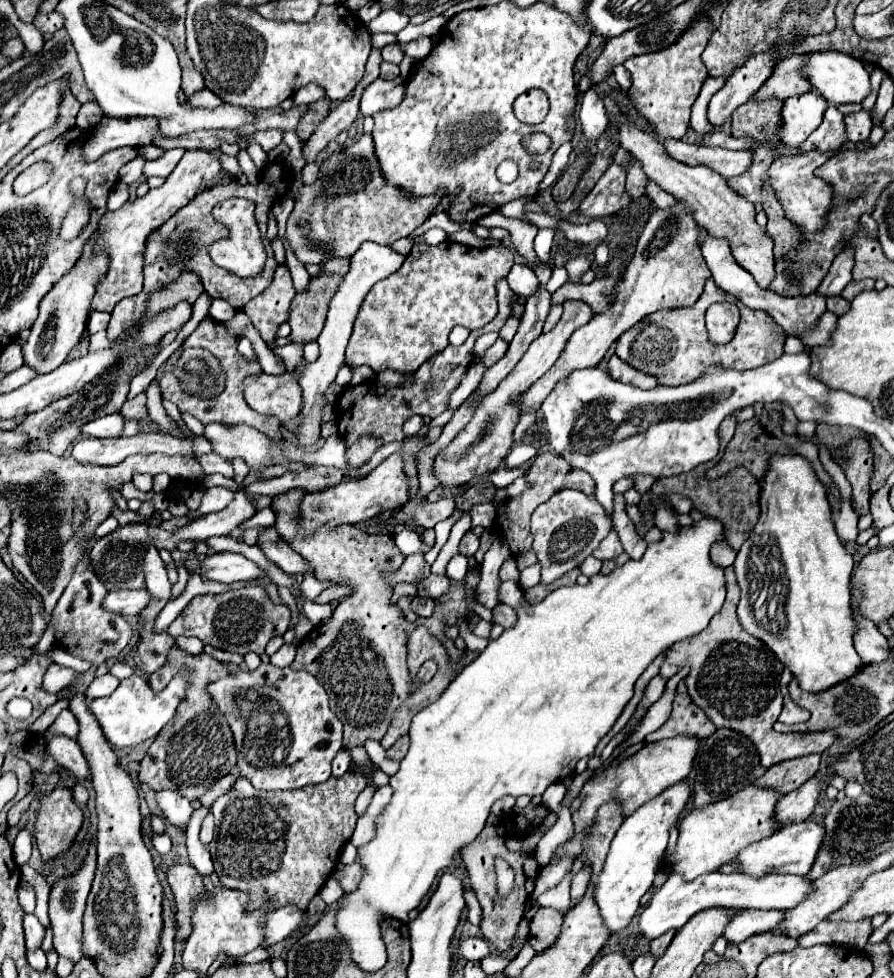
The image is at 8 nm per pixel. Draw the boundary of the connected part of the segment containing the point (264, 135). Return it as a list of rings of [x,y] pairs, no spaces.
[[[264,130],[264,132],[256,132],[252,136],[246,136],[242,140],[250,140],[254,138],[266,152],[270,152],[272,148],[275,148],[282,142],[282,131],[281,130]]]

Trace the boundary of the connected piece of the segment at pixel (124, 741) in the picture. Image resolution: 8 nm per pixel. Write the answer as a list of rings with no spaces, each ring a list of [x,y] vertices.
[[[180,672],[176,678],[172,678],[168,688],[154,694],[148,682],[140,674],[132,674],[130,678],[122,680],[120,686],[110,696],[94,698],[88,710],[96,716],[100,728],[104,730],[104,738],[110,742],[110,746],[126,748],[126,746],[134,746],[148,738],[158,736],[158,732],[172,720],[180,700],[184,698],[186,686],[188,686],[188,680]]]

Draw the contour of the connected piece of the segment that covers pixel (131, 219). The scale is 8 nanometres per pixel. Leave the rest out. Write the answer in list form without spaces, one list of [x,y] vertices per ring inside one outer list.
[[[186,150],[186,154],[182,156],[174,172],[166,178],[164,186],[150,190],[144,198],[128,200],[116,212],[106,212],[100,218],[100,236],[94,244],[94,250],[106,254],[110,262],[108,262],[106,276],[96,286],[96,294],[90,302],[90,312],[94,310],[112,312],[122,298],[140,294],[144,248],[146,248],[148,234],[152,234],[152,230],[158,230],[172,214],[176,214],[180,208],[186,206],[188,198],[194,198],[204,186],[210,186],[216,178],[220,178],[222,184],[236,180],[234,176],[224,176],[224,170],[216,156],[210,156],[206,150]]]

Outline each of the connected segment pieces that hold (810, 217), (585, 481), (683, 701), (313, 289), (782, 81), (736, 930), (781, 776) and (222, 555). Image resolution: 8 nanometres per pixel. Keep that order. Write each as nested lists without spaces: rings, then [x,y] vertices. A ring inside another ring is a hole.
[[[839,149],[834,151],[821,153],[818,151],[810,151],[808,154],[800,154],[800,156],[792,156],[792,158],[778,158],[772,162],[770,170],[768,170],[768,186],[772,186],[778,202],[782,204],[786,218],[790,222],[796,222],[798,226],[804,226],[810,232],[820,230],[822,226],[826,226],[826,216],[830,210],[830,202],[832,202],[832,188],[828,182],[820,180],[814,176],[814,170],[820,165],[824,164],[832,156],[834,156]]]
[[[545,452],[538,454],[536,460],[532,462],[532,470],[526,474],[526,490],[518,496],[518,498],[510,498],[506,500],[506,506],[502,510],[502,514],[496,516],[494,520],[494,532],[498,528],[498,534],[500,538],[508,544],[510,552],[516,556],[516,554],[522,554],[526,550],[532,548],[532,534],[530,534],[530,516],[532,512],[542,504],[546,502],[552,494],[556,494],[558,490],[564,490],[564,488],[574,488],[574,490],[582,490],[584,494],[595,494],[595,482],[593,478],[587,472],[572,468],[561,456],[551,452]]]
[[[676,692],[674,702],[672,702],[670,718],[656,732],[648,734],[646,740],[648,742],[658,742],[658,740],[672,738],[672,736],[696,736],[696,738],[704,740],[714,730],[716,730],[716,726],[704,714],[704,710],[700,710],[696,704],[692,704],[688,694]]]
[[[332,258],[322,268],[326,274],[312,278],[308,292],[298,292],[292,300],[292,314],[288,324],[292,326],[292,342],[312,342],[320,336],[320,330],[326,320],[328,304],[338,290],[340,280],[348,272],[350,260],[346,258]]]
[[[788,56],[780,60],[772,72],[772,76],[764,82],[764,86],[750,98],[750,100],[772,100],[772,98],[790,98],[796,94],[810,92],[812,86],[806,82],[806,78],[800,74],[800,66],[806,62],[804,56]]]
[[[742,910],[736,912],[724,928],[724,936],[732,944],[740,944],[754,934],[768,932],[784,918],[782,910]]]
[[[806,754],[794,760],[778,762],[768,768],[764,776],[754,780],[754,786],[776,790],[776,794],[784,796],[796,788],[800,788],[806,780],[810,780],[820,766],[820,754]]]
[[[210,552],[200,560],[200,570],[206,580],[228,584],[264,576],[264,572],[254,562],[236,552]]]

